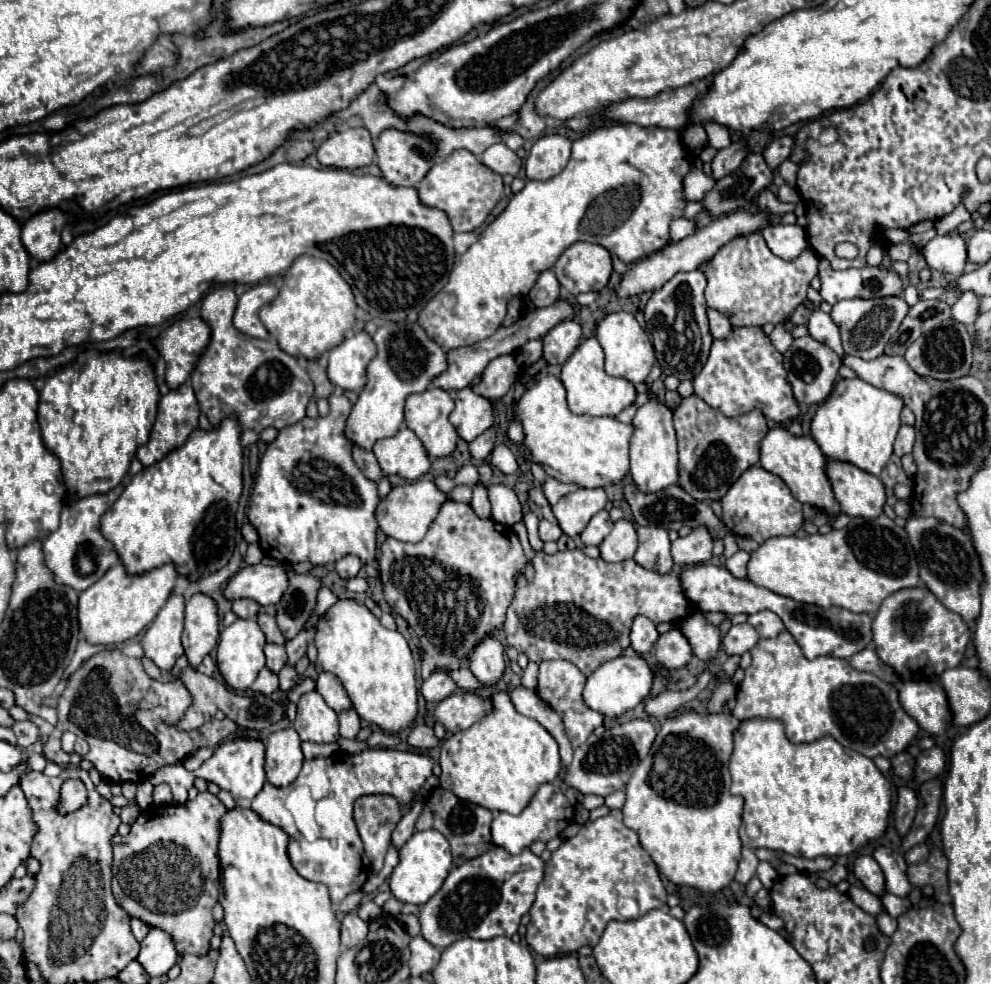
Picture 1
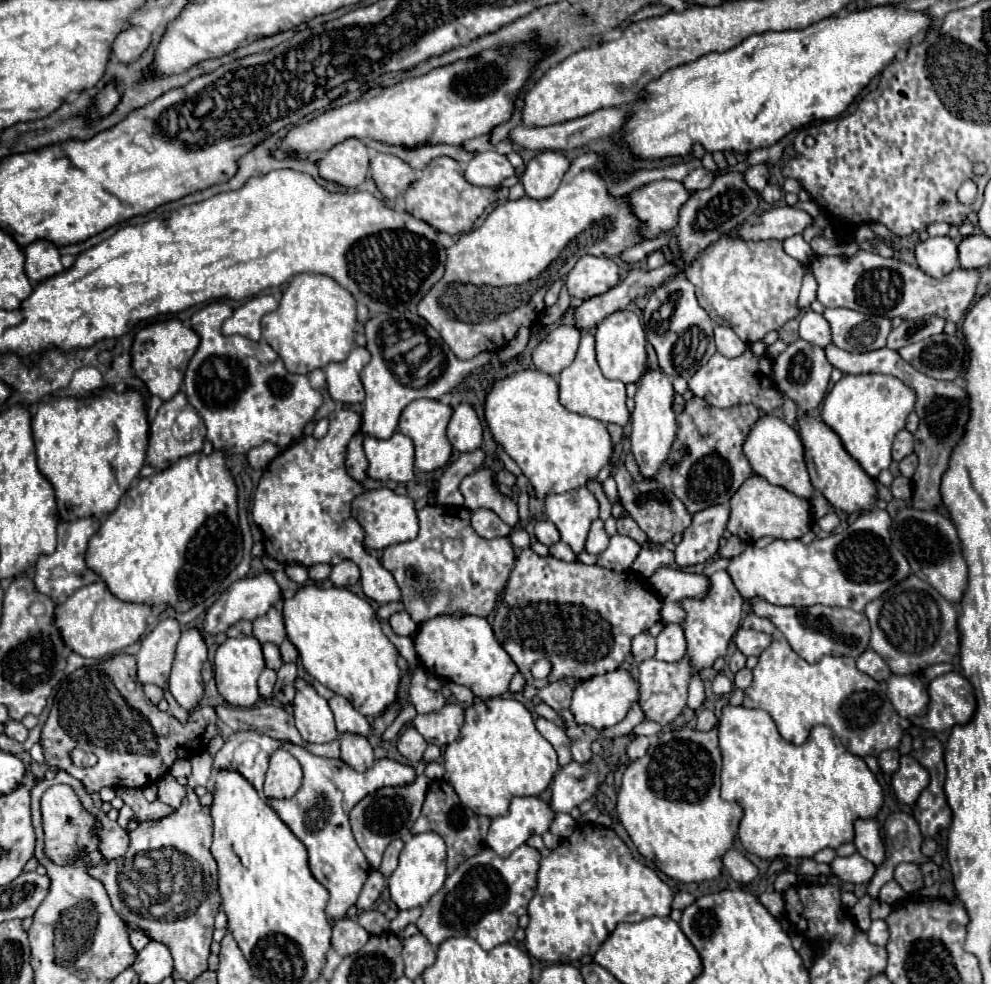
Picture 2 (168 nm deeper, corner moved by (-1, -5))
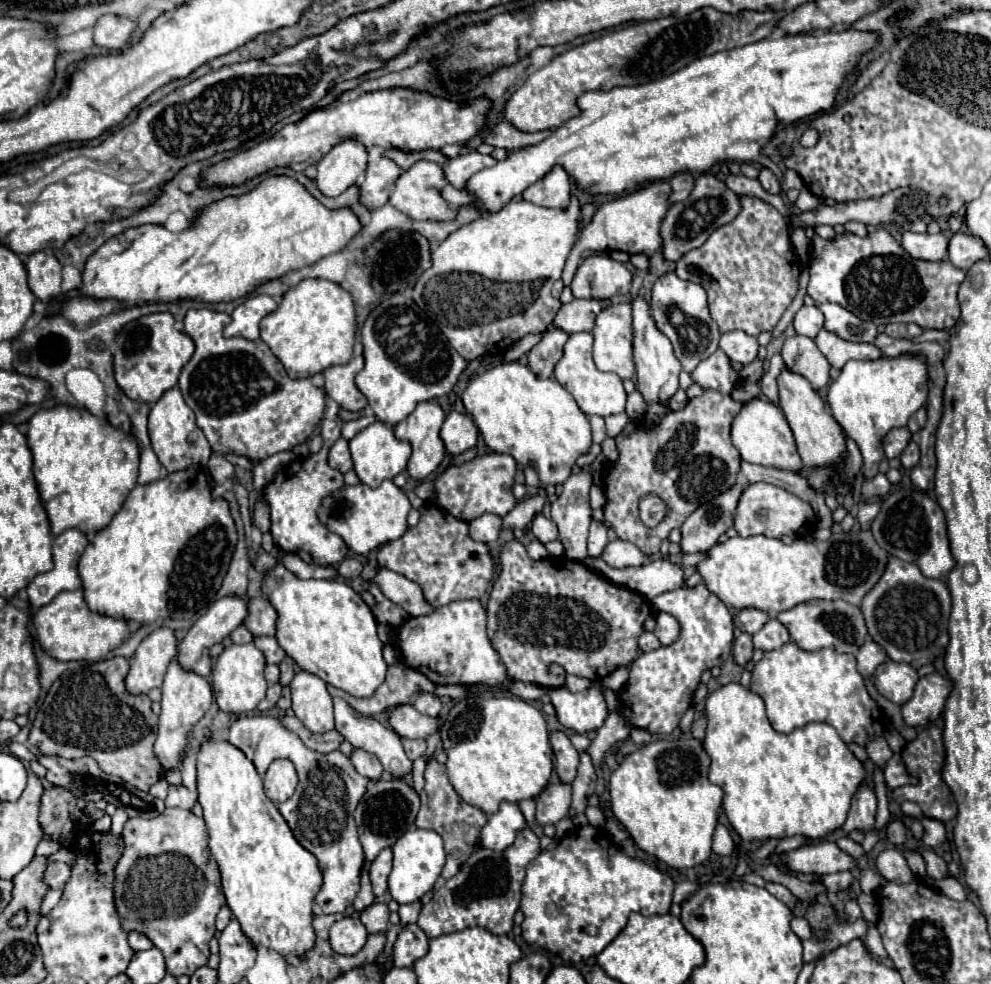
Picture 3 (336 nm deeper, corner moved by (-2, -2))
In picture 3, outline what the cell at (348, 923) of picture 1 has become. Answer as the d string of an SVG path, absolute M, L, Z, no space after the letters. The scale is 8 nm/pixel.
M342 917L330 927L330 945L340 955L356 955L368 939L368 931L358 917Z

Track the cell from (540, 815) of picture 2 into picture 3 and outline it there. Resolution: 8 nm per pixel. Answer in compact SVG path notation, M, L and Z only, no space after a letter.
M502 801L498 813L494 813L488 819L488 823L482 827L480 843L482 847L492 851L504 851L524 829L526 829L526 821L524 815L520 813L520 807L516 803Z

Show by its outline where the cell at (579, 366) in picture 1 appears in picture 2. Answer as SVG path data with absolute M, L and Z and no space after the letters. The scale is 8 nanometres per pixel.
M591 334L581 336L575 360L567 368L563 368L559 376L559 400L567 410L601 420L605 424L613 422L625 426L629 422L629 410L625 406L625 384L619 380L609 380L601 374L595 360L595 338Z

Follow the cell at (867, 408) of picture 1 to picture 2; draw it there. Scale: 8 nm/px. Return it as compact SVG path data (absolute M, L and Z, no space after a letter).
M843 374L843 378L825 396L821 412L823 422L833 428L845 450L875 478L891 464L891 444L899 430L905 428L907 416L913 412L917 396L913 388L887 374Z

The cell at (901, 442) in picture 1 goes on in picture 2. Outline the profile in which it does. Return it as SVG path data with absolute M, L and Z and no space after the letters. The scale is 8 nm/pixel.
M901 430L901 432L895 436L895 442L893 442L893 460L899 462L899 460L903 460L905 456L909 456L909 454L913 452L913 446L915 446L913 434L907 432L907 430Z

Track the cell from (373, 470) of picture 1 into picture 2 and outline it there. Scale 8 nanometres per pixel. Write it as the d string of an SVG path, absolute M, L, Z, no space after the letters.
M355 434L349 444L347 444L347 454L345 454L345 468L347 468L347 474L361 482L367 478L367 458L363 454L363 434Z

